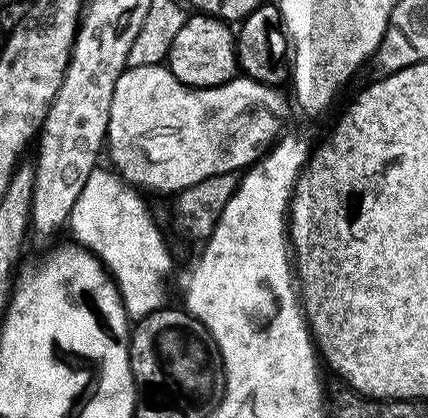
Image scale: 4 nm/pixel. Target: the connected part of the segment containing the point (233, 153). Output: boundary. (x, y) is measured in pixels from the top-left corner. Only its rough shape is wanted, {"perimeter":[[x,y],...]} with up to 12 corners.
{"perimeter":[[125,67],[119,175],[175,194],[255,164],[284,100],[243,74],[188,88]]}

